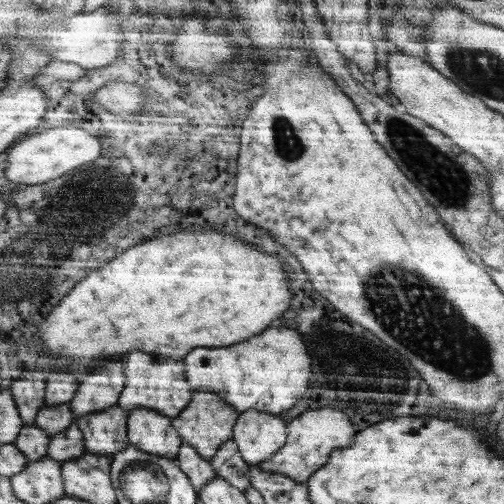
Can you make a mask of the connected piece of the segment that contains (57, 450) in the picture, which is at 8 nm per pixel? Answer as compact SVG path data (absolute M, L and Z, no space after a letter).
M73 422L66 430L50 437L47 456L60 462L78 459L87 452L85 448L84 434L76 422Z

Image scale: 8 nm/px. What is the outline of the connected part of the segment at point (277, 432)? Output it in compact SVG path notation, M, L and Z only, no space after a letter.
M246 410L234 424L234 442L249 465L257 465L276 454L286 442L286 422L280 416Z

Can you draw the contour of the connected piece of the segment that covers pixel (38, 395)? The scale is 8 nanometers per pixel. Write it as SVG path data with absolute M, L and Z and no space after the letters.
M47 367L28 369L13 380L10 390L23 424L35 424L38 411L45 406Z

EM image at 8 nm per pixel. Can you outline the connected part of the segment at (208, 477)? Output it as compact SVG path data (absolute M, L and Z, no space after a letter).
M182 441L182 446L174 460L180 465L182 472L189 477L194 490L198 493L204 488L204 484L212 482L217 476L212 464L202 459L202 456L194 450L194 446L188 445L185 441Z

